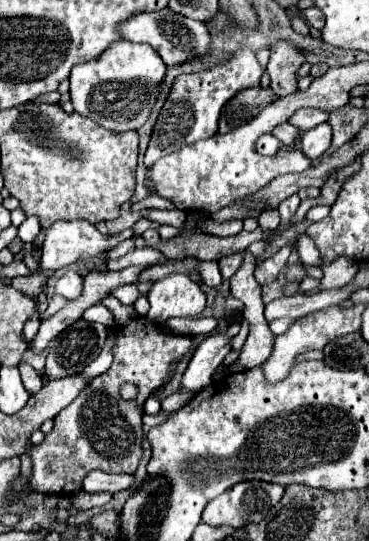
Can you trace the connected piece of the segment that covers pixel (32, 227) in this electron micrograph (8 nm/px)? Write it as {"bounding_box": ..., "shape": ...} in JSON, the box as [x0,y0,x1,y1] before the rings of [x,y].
{"bounding_box":[18,218,40,244],"shape":[[[26,218],[18,230],[20,230],[20,232],[18,232],[20,240],[22,240],[22,242],[30,242],[30,244],[32,244],[32,242],[36,240],[36,236],[40,234],[38,218]]]}

